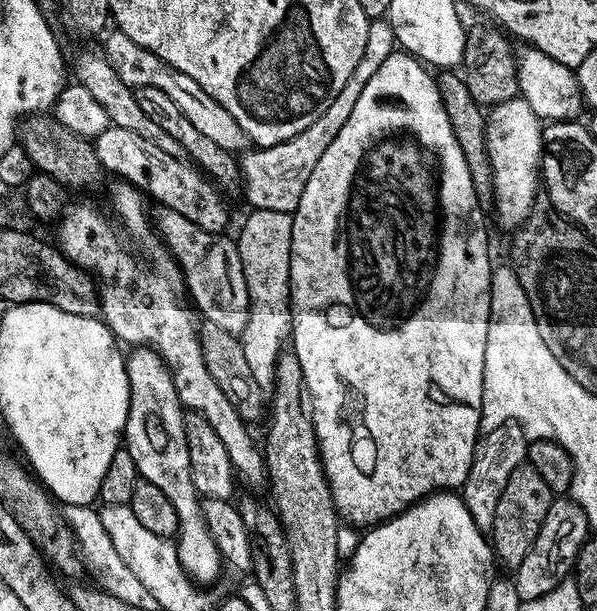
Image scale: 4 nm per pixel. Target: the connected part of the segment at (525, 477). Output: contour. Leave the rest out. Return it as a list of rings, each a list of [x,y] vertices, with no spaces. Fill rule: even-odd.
[[[522,463],[514,474],[510,474],[510,482],[506,482],[506,490],[502,490],[502,498],[498,498],[498,510],[494,513],[494,522],[490,529],[490,543],[497,561],[500,560],[515,570],[522,558],[530,554],[530,546],[534,546],[534,538],[538,538],[538,530],[542,526],[542,518],[546,518],[546,510],[550,510],[554,494],[546,482],[542,482],[542,474],[534,470],[530,463]]]

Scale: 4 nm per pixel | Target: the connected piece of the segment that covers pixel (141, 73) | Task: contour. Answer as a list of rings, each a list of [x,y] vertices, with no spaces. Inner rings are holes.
[[[112,30],[112,33],[104,40],[102,55],[114,70],[114,74],[118,74],[118,78],[122,78],[122,82],[129,88],[135,90],[154,86],[154,90],[162,90],[162,94],[166,94],[166,98],[170,98],[170,102],[174,102],[174,106],[178,106],[178,110],[182,110],[182,114],[186,114],[186,118],[190,118],[191,124],[203,136],[210,138],[210,142],[214,142],[214,146],[222,146],[222,150],[226,150],[230,154],[243,153],[249,147],[250,141],[242,128],[238,126],[238,122],[234,122],[229,112],[213,96],[206,94],[202,90],[202,86],[198,86],[198,82],[194,82],[194,78],[182,74],[177,68],[171,68],[169,64],[164,64],[162,58],[158,58],[150,50],[138,46],[138,42],[126,38],[124,32]]]

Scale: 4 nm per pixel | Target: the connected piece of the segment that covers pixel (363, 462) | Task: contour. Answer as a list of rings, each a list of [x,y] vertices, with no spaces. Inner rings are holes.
[[[393,54],[384,59],[366,86],[362,86],[362,94],[358,94],[358,102],[354,102],[350,118],[346,118],[334,142],[330,142],[322,158],[318,158],[318,166],[314,166],[292,217],[294,251],[290,254],[290,348],[296,353],[298,366],[302,366],[306,400],[310,405],[320,460],[324,463],[332,501],[341,521],[352,526],[383,524],[433,492],[463,489],[466,474],[470,474],[476,442],[481,435],[480,411],[494,264],[488,261],[488,236],[480,221],[482,208],[476,202],[470,166],[466,166],[466,158],[462,158],[462,148],[450,130],[450,120],[440,91],[427,71],[429,69],[421,61],[407,54]]]

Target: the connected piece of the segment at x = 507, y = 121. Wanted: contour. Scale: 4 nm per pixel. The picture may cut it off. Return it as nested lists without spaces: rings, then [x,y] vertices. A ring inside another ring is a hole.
[[[523,98],[504,101],[487,109],[484,141],[492,167],[492,204],[500,215],[501,226],[509,230],[523,224],[524,219],[534,212],[532,203],[536,200],[538,177],[541,175],[541,131],[540,117],[530,110]]]

